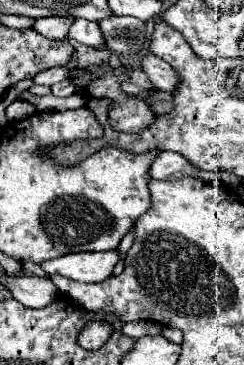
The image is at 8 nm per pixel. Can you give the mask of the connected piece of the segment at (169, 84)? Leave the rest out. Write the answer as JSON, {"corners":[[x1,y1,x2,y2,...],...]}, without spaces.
{"corners":[[150,54,142,60,142,66,144,66,144,72,148,74,148,78,152,80,152,84,168,94,174,94,176,88,178,88,178,74,174,68,170,68,168,62,164,62,162,58]]}

